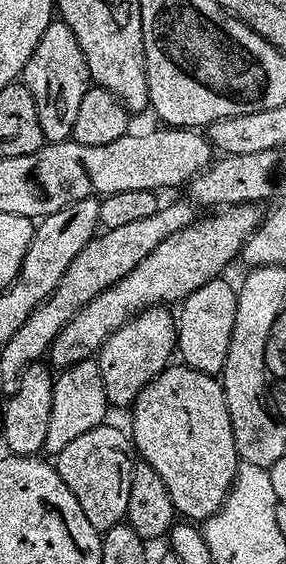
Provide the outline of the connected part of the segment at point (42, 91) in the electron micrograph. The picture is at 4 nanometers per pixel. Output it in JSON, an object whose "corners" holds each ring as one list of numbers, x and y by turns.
{"corners":[[60,18,52,20,47,30,43,30,43,38,39,38,35,54,27,58,27,66,21,72,20,79,27,90,31,90,31,98,35,98,35,110,39,110,39,126,43,126,46,141,70,139,79,102,83,102,83,94,87,94,91,86,87,58,83,50,79,50,79,42,75,42,71,26,67,26]]}

